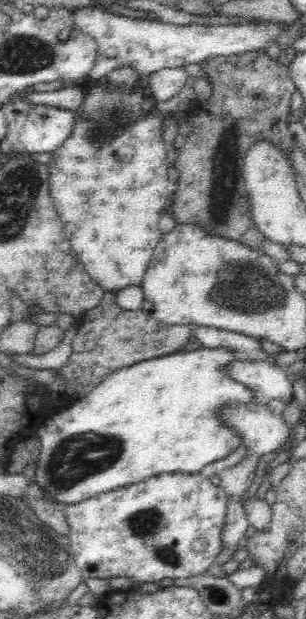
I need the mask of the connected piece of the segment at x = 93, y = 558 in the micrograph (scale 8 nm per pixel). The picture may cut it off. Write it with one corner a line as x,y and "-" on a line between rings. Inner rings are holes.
160,473
142,482
103,492
81,503
63,507
70,525
69,541
75,563
86,578
110,579
128,576
135,584
158,583
164,578
190,578
204,573
222,551
224,524
229,496
200,473

